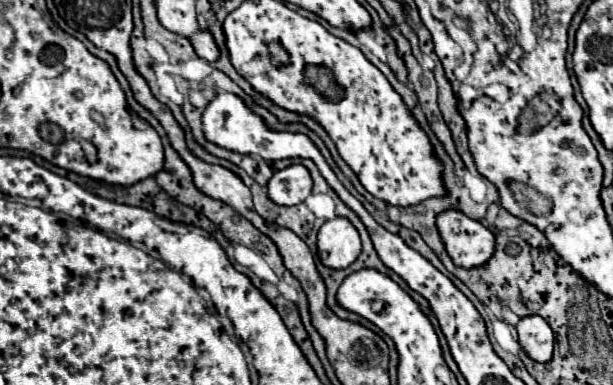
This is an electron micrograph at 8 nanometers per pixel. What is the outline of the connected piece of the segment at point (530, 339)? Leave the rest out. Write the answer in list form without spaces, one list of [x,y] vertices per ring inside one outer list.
[[[539,315],[527,316],[520,319],[516,326],[520,347],[540,363],[552,359],[554,349],[554,332],[547,322]]]

